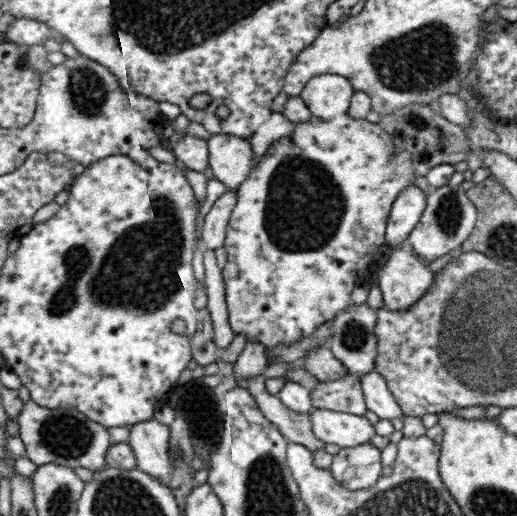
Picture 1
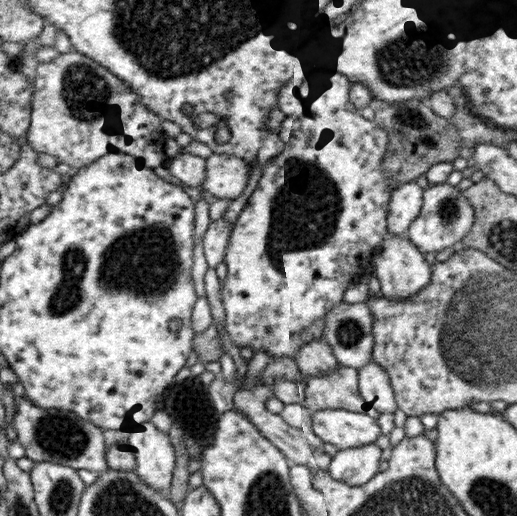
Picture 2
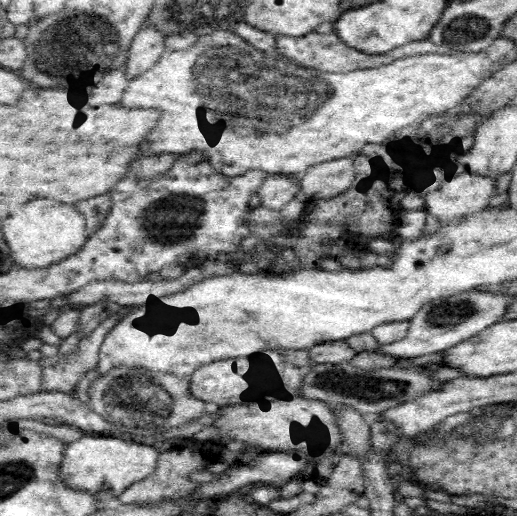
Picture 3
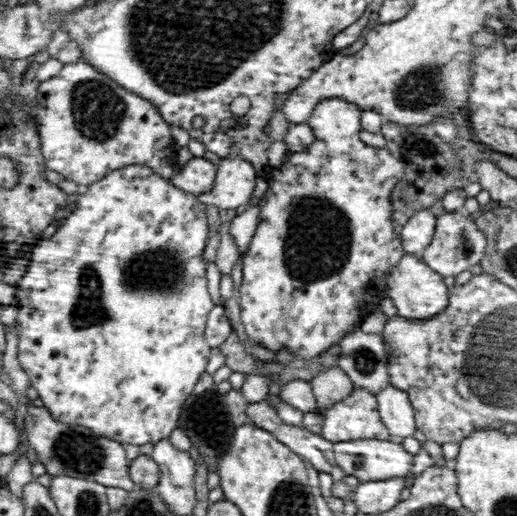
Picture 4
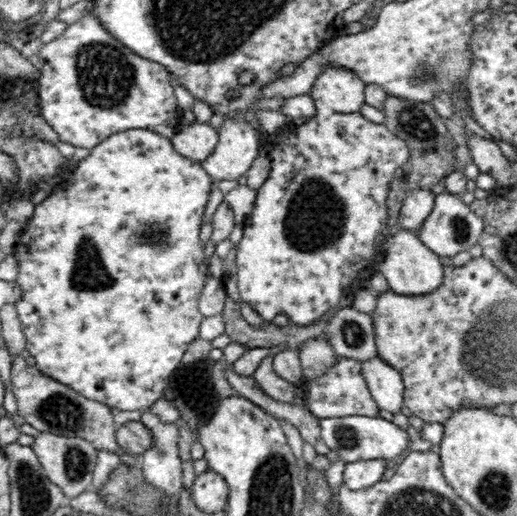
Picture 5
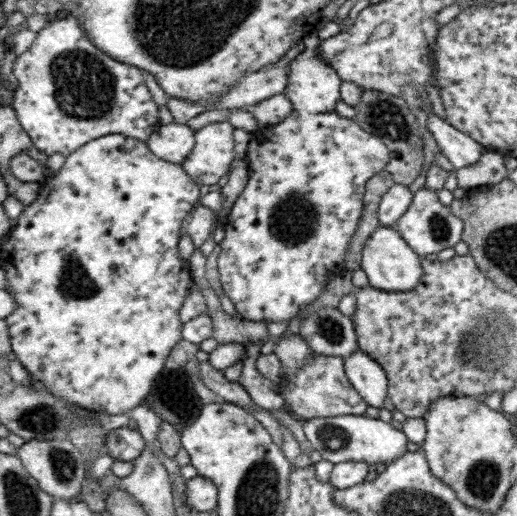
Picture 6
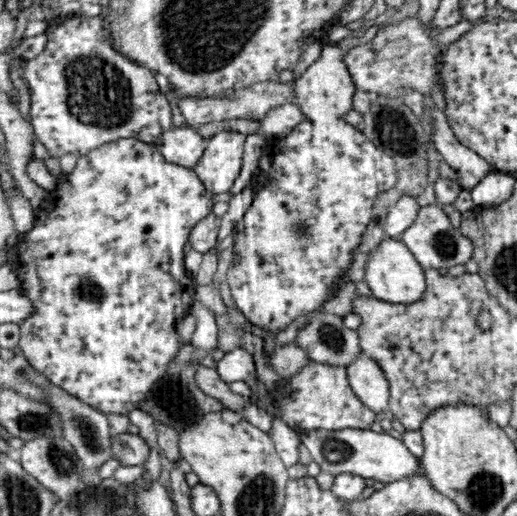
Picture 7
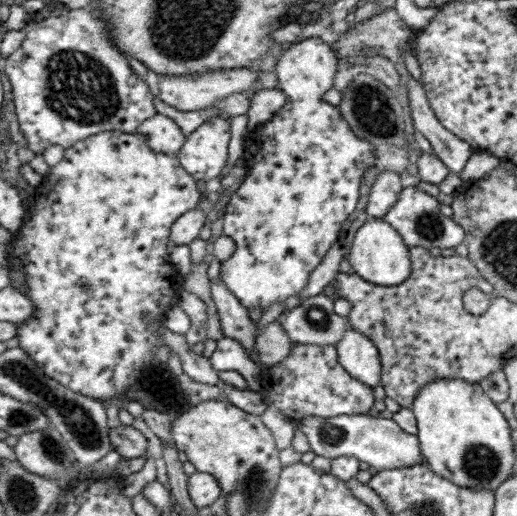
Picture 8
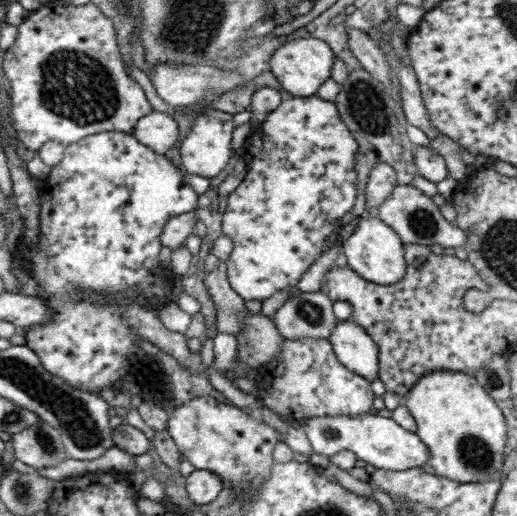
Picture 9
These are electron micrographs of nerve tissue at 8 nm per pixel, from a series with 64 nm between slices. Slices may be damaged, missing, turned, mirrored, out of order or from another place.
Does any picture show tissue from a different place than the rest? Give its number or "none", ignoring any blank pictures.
3

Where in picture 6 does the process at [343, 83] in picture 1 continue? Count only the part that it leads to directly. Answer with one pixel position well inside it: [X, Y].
[312, 87]

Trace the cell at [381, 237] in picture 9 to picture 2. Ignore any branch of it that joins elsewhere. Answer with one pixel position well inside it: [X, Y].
[398, 266]

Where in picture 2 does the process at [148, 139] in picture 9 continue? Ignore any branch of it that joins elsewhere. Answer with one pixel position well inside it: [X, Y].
[190, 169]

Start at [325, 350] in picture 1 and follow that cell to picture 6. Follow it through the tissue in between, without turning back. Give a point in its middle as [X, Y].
[292, 352]

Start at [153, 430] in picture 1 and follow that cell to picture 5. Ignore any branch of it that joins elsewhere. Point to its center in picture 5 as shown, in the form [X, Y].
[161, 466]

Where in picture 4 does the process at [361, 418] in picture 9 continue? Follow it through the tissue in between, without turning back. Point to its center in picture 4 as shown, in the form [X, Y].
[368, 460]

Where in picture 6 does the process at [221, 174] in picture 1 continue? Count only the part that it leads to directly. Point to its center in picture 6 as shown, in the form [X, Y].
[212, 156]

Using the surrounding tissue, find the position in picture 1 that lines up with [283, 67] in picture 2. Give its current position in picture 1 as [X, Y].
[280, 45]

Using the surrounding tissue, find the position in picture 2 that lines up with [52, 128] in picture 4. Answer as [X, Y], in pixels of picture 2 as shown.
[40, 110]

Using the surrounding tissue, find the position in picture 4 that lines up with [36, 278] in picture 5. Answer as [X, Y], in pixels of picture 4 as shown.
[39, 317]

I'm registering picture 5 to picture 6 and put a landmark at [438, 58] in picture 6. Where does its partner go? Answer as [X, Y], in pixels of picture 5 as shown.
[460, 59]

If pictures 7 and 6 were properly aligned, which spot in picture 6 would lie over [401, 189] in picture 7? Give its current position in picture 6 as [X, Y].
[389, 173]

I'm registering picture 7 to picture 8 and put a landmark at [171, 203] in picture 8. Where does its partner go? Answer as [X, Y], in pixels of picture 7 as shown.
[182, 211]

